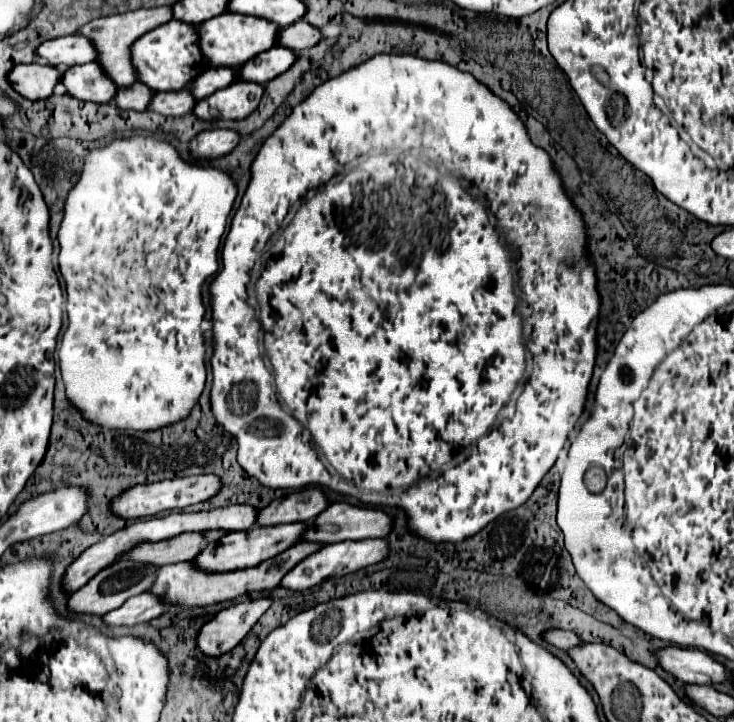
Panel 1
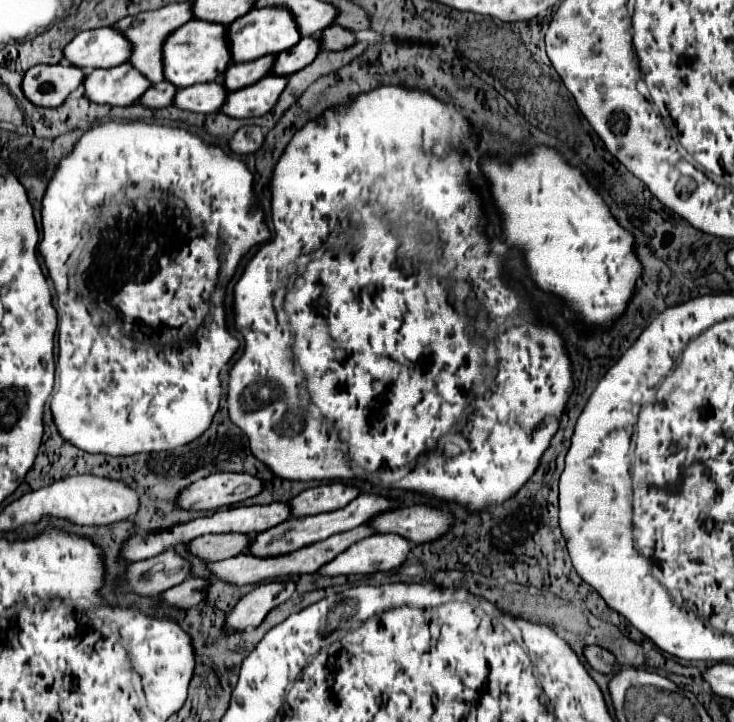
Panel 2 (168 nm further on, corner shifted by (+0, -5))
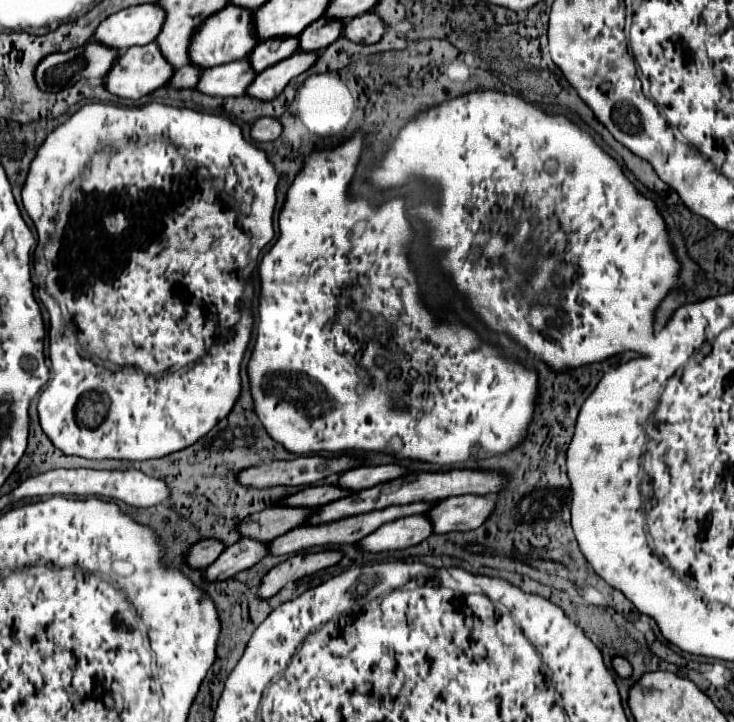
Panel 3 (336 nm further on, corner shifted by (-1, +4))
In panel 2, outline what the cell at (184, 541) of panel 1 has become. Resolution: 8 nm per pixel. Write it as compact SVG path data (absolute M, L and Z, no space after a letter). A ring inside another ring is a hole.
M203 535L187 543L187 549L193 557L199 557L207 563L237 557L245 551L253 535Z

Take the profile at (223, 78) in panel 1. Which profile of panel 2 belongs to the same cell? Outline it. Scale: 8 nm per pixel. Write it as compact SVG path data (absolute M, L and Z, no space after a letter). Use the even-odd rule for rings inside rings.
M265 55L261 59L249 61L249 63L231 63L227 71L221 77L221 83L227 91L237 91L247 85L257 83L261 77L269 73L269 67L273 63L273 55Z

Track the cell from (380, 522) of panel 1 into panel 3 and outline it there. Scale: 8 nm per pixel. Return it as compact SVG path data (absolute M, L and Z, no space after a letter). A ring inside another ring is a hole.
M454 496L440 500L430 512L428 518L434 522L436 534L446 534L454 530L474 530L482 526L494 512L494 500L486 496Z

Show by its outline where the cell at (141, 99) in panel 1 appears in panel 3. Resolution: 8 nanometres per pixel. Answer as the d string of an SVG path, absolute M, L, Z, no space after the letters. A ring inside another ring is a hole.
M188 64L174 72L174 78L170 80L170 84L176 88L194 88L198 84L200 76L202 76L202 68L196 64Z

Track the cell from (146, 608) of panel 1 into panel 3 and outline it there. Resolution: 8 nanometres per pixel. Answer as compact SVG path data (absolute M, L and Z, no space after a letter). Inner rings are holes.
M242 538L234 546L226 548L214 566L208 566L208 580L226 580L234 578L238 572L252 568L262 558L268 556L268 542L258 542L252 538Z

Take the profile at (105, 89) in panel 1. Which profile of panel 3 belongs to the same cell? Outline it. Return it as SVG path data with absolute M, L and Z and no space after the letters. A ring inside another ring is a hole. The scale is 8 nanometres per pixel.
M150 42L146 46L132 46L132 48L120 52L120 58L116 60L116 64L112 66L112 70L106 76L106 88L116 96L138 100L138 98L154 92L156 88L166 86L170 82L172 74L174 74L172 64L162 56L158 44Z

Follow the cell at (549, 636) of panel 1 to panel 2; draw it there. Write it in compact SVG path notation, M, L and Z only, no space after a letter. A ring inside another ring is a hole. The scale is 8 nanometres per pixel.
M585 645L583 655L585 655L587 663L599 673L611 673L611 669L615 665L615 657L597 645Z

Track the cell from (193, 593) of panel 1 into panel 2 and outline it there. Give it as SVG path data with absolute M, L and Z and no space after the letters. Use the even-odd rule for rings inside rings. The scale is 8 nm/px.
M361 525L361 527L355 527L355 529L349 529L349 531L343 531L343 533L337 533L337 535L331 535L329 539L325 541L317 541L309 547L303 547L303 549L297 549L289 555L279 555L279 557L269 557L269 559L257 559L253 555L239 555L239 557L231 557L231 559L223 559L223 561L215 561L215 563L209 563L207 565L207 571L211 573L211 577L215 579L221 579L223 583L227 585L233 585L233 587L245 587L245 585L257 585L257 583L263 583L263 581L273 581L273 579L281 579L281 577L289 577L289 575L303 575L303 573L315 573L321 565L329 563L331 559L335 559L339 553L343 553L347 547L351 547L353 543L365 539L373 535L367 525Z

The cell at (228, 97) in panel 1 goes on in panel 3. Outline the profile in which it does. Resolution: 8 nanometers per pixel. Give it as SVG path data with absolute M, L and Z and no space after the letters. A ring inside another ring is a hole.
M296 52L290 58L274 64L272 68L266 68L266 72L260 72L256 76L256 80L250 84L248 94L254 98L262 98L262 100L270 100L276 98L284 86L300 76L302 72L306 72L314 62L316 62L318 54L316 52Z

